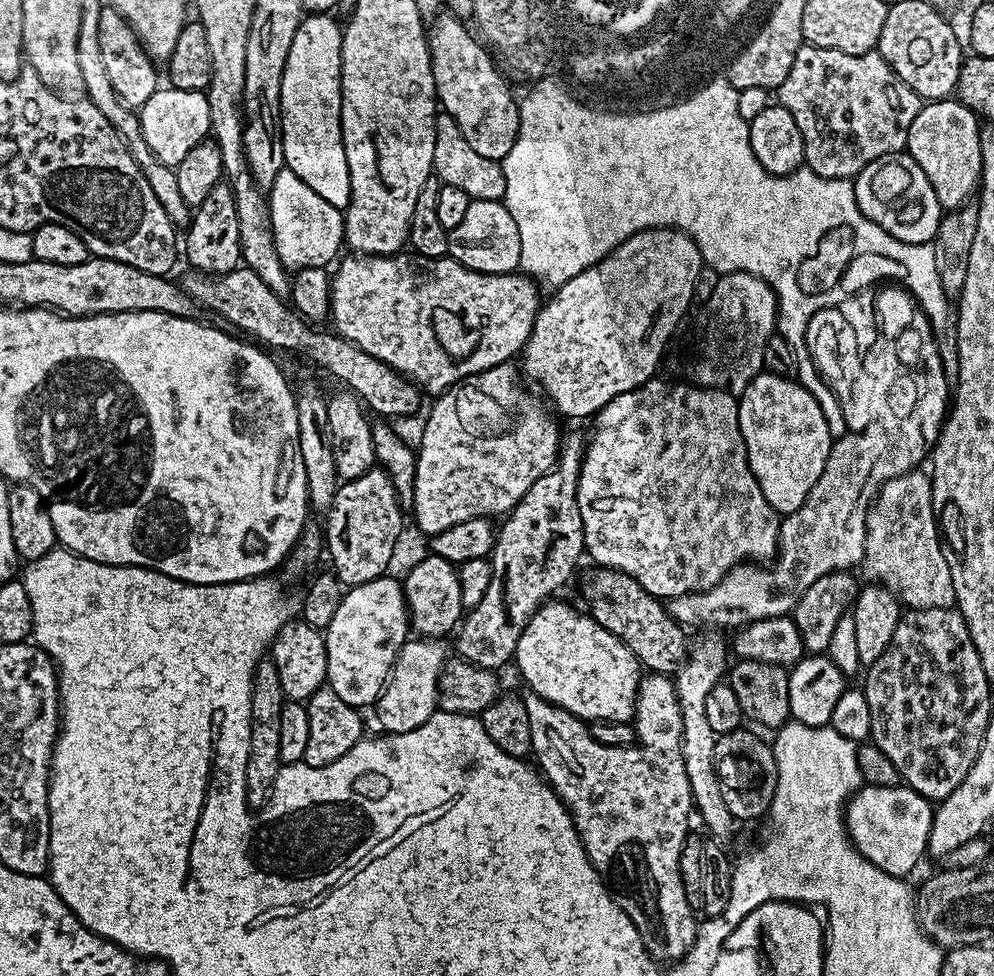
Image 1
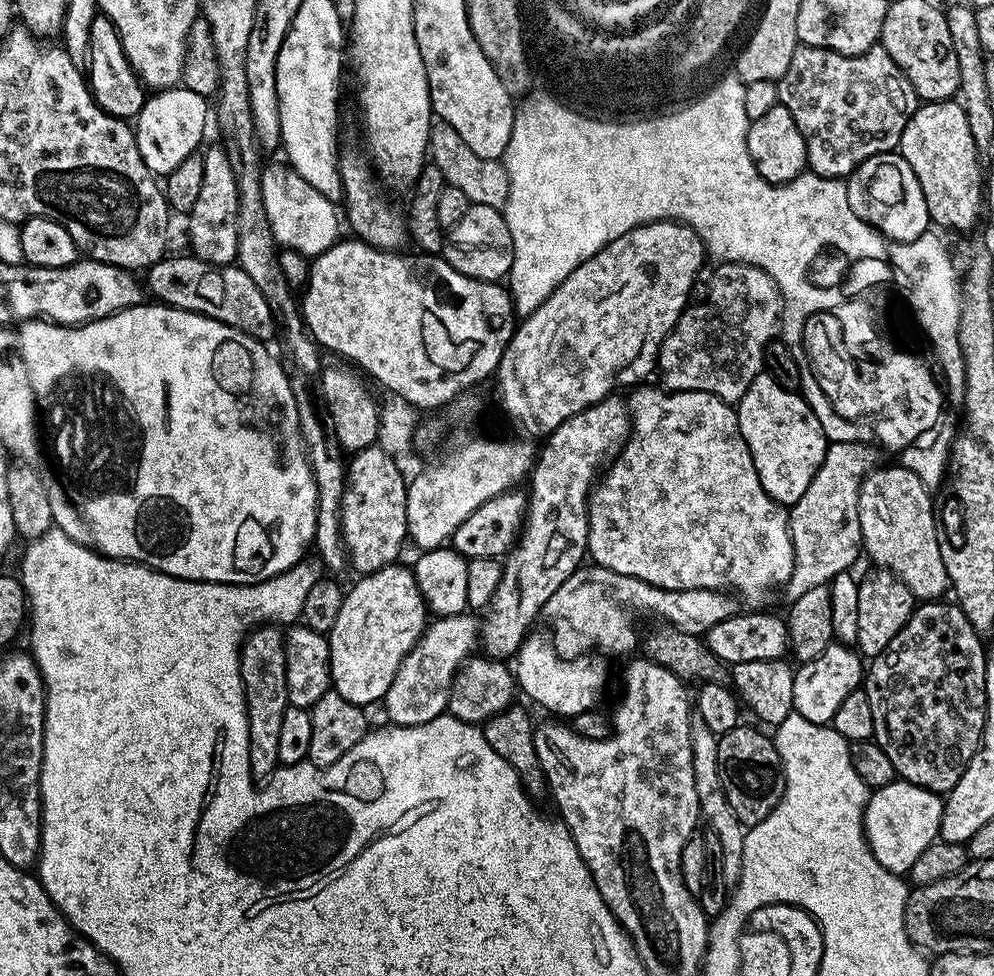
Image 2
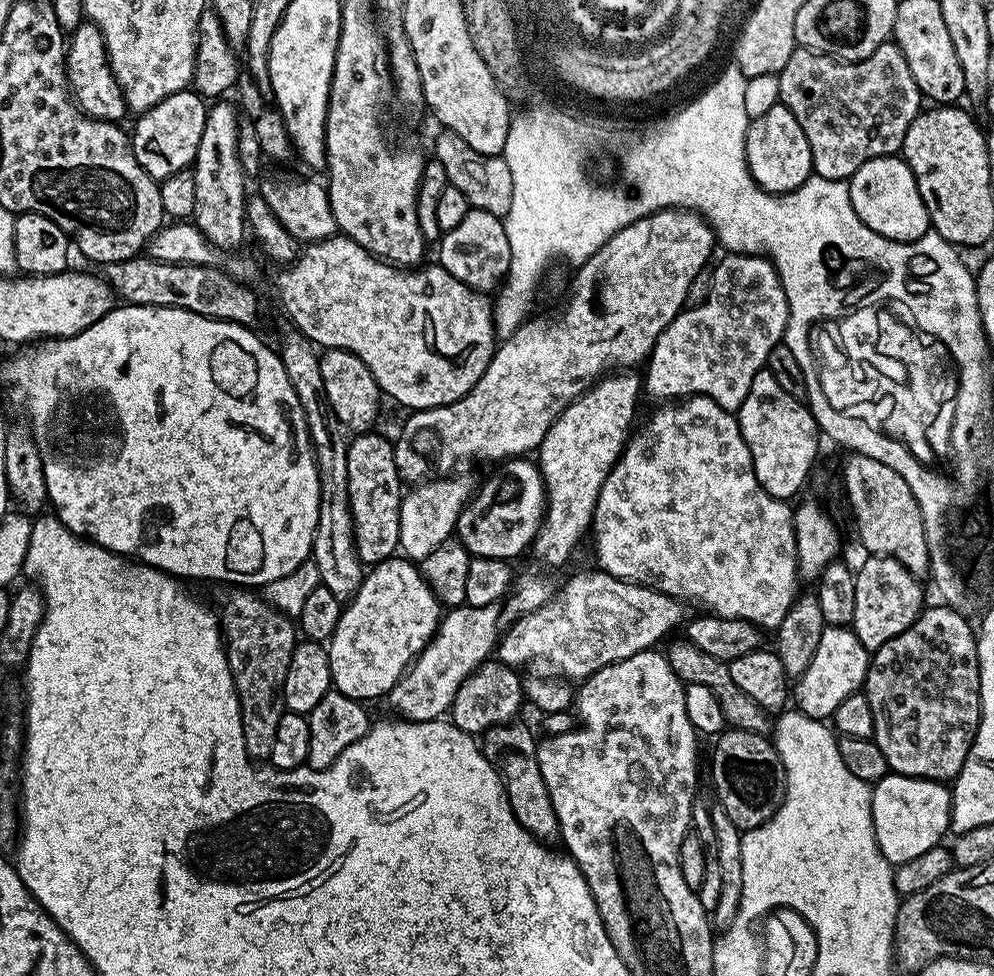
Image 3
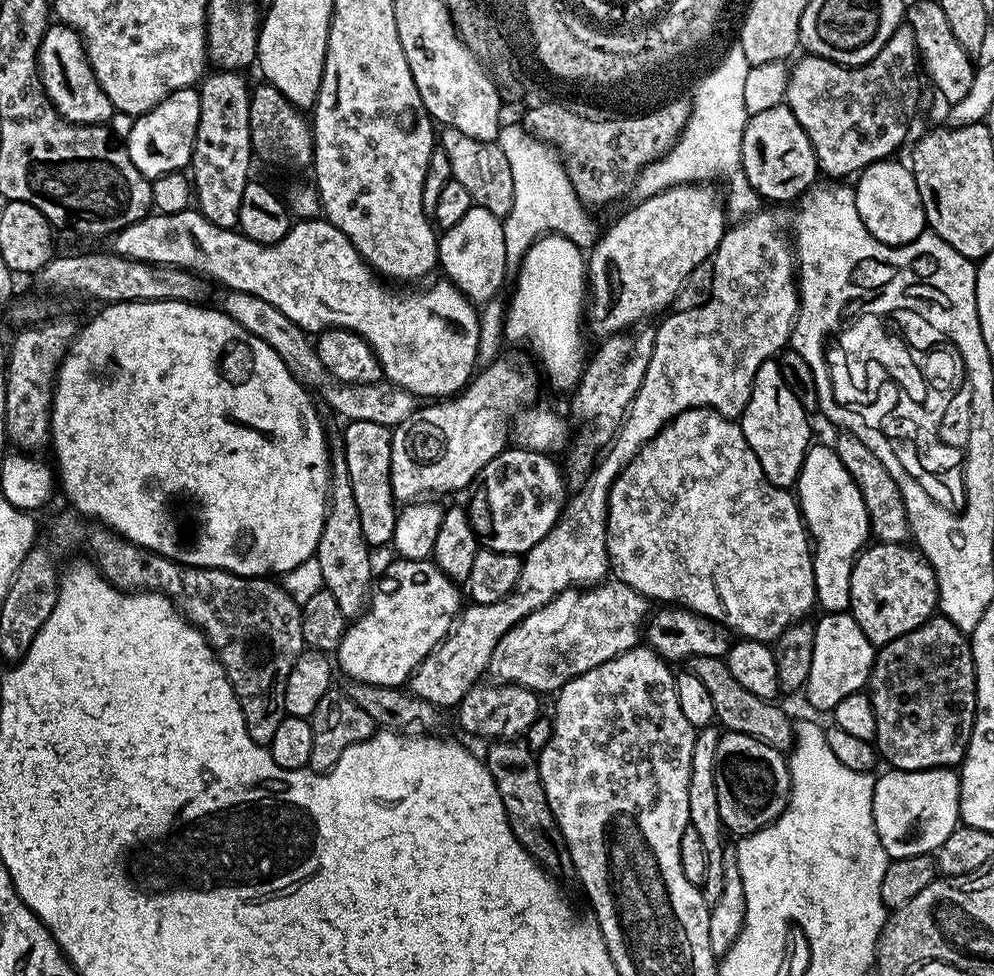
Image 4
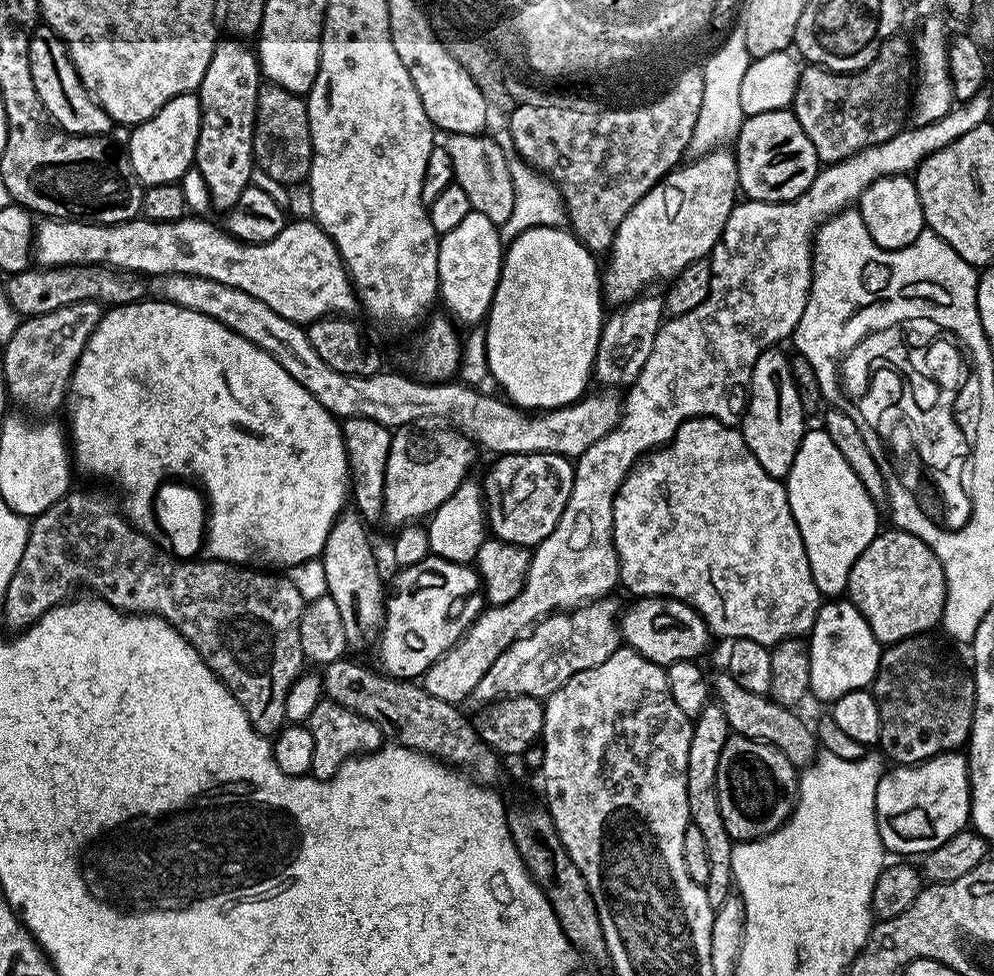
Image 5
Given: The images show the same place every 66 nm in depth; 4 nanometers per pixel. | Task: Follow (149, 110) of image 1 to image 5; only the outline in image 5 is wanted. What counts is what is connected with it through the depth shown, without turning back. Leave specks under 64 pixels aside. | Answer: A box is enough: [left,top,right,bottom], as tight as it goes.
[126,92,200,185]

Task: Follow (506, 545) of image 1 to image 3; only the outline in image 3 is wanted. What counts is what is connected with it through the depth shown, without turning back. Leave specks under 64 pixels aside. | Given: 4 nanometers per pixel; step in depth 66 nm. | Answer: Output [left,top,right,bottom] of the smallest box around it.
[534,370,642,568]

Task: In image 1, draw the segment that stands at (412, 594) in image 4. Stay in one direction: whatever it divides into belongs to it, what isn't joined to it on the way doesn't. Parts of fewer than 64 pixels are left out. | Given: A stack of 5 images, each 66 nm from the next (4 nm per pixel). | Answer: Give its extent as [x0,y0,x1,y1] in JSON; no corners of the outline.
[325,574,410,710]

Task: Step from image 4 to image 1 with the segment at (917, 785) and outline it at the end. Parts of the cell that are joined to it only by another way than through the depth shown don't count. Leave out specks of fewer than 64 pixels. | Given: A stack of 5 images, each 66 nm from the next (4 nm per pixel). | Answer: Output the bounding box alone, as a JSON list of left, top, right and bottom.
[846,784,933,878]

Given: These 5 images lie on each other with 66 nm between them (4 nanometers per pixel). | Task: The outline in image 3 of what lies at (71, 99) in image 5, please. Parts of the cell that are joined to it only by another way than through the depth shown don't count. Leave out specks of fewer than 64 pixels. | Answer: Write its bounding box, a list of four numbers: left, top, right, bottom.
[66,22,129,121]

